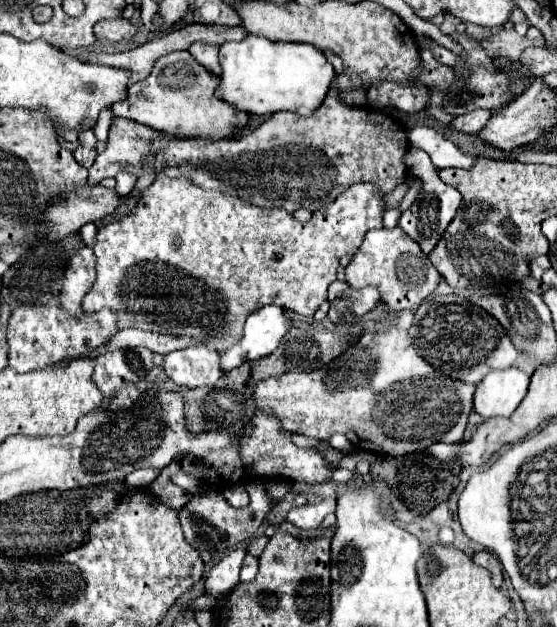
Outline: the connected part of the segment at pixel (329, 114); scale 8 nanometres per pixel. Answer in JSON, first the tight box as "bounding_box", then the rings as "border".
{"bounding_box":[87,91,407,213],"border":[[[329,91],[323,105],[315,109],[309,117],[301,117],[289,111],[273,113],[253,133],[241,139],[221,139],[213,143],[205,139],[175,139],[171,135],[157,133],[151,127],[139,125],[135,121],[115,117],[109,131],[107,147],[103,149],[103,153],[97,155],[93,167],[89,169],[87,183],[97,185],[105,177],[115,177],[119,171],[127,171],[133,175],[139,173],[137,177],[141,177],[149,171],[163,171],[171,161],[171,167],[177,165],[179,169],[177,175],[189,177],[199,187],[229,191],[231,195],[237,195],[239,199],[245,199],[259,207],[283,207],[289,213],[301,207],[317,211],[333,203],[333,199],[339,193],[357,183],[373,183],[377,185],[377,189],[381,189],[381,193],[393,191],[407,177],[407,169],[403,163],[405,151],[407,131],[401,129],[391,117],[367,107],[345,107],[345,103],[341,103],[337,95]]]}

